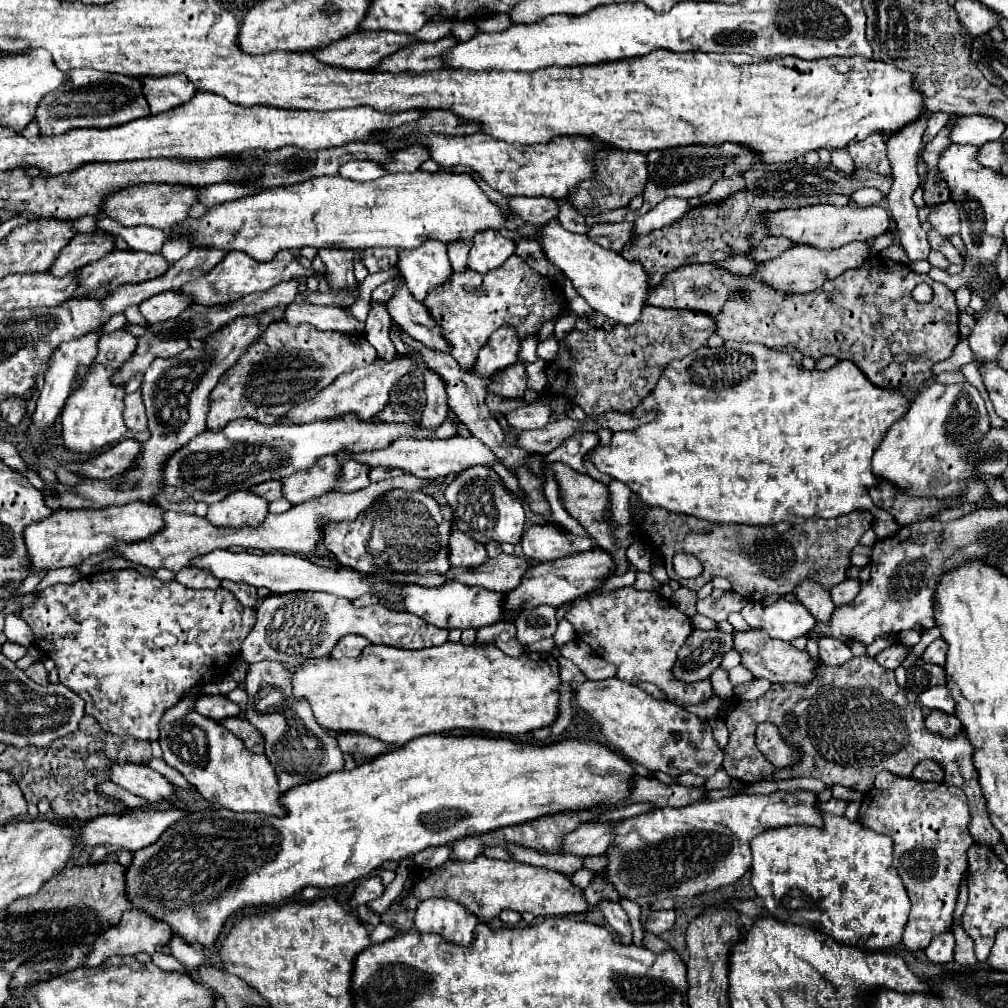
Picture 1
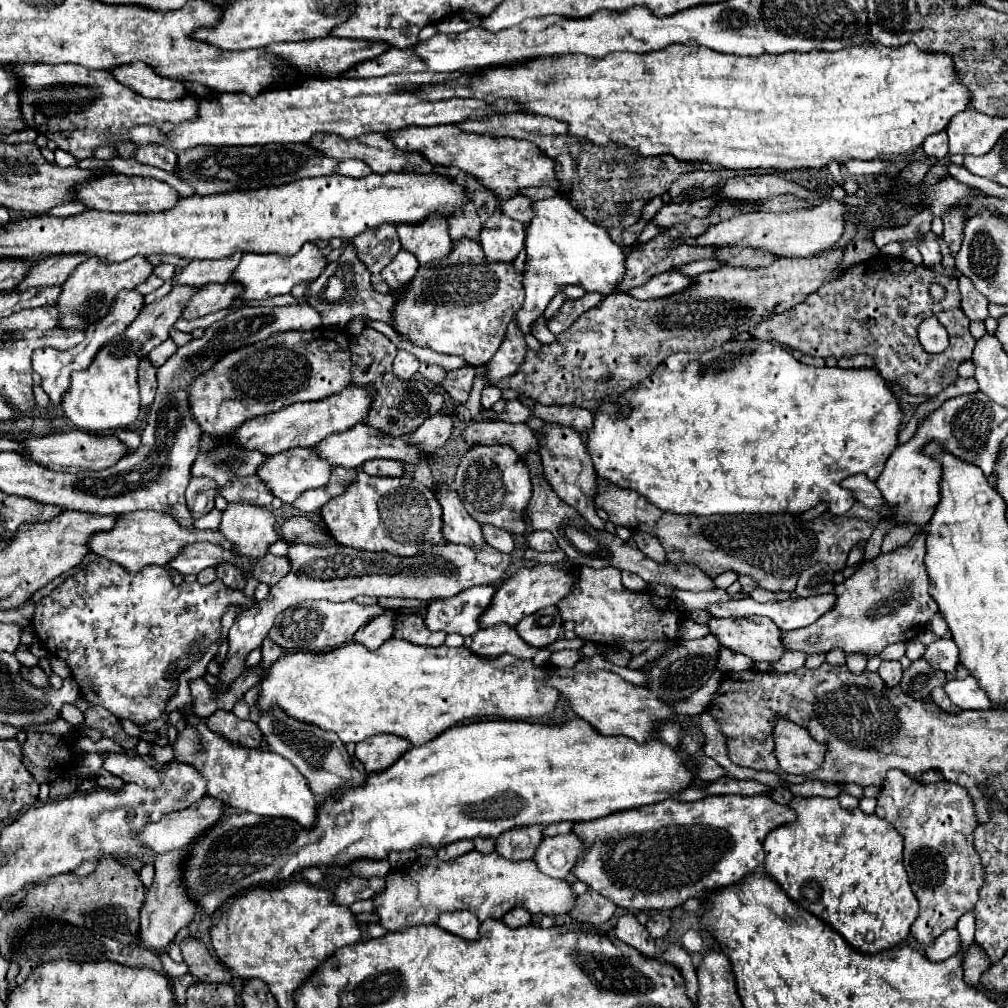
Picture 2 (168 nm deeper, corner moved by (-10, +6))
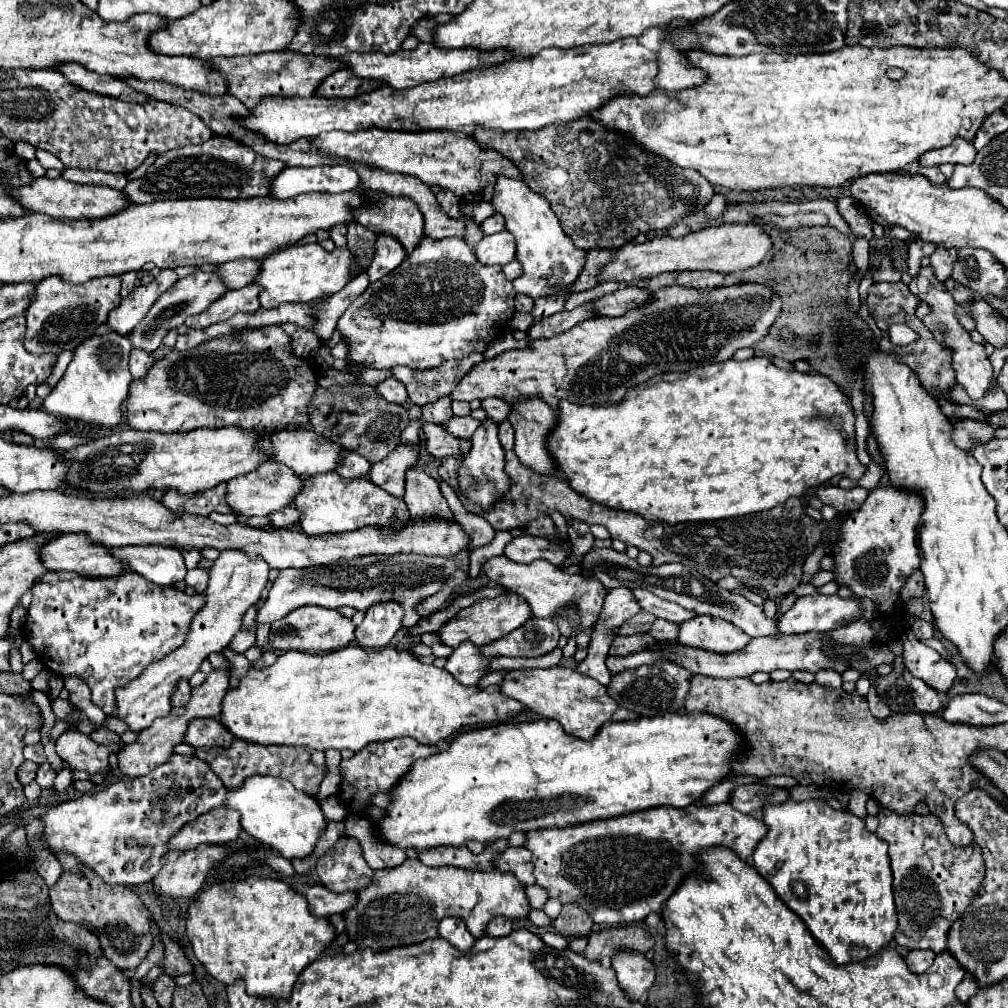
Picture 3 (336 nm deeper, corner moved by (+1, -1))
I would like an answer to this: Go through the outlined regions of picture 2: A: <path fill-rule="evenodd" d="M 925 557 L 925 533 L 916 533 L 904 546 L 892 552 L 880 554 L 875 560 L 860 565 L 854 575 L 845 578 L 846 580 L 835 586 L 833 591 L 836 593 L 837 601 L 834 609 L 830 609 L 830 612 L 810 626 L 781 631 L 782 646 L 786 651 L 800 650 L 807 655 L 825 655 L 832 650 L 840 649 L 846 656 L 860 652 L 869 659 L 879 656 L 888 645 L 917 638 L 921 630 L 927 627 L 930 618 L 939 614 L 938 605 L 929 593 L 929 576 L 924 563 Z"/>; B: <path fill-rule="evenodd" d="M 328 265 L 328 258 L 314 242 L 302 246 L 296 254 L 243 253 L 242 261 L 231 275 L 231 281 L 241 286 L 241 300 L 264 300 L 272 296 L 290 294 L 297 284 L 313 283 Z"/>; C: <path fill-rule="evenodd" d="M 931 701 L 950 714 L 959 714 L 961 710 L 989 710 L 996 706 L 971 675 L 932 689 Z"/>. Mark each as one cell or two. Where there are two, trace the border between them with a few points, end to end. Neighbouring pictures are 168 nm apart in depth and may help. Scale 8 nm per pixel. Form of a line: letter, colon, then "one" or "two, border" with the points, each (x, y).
A: one
B: one
C: two, border (943, 686), (945, 693), (961, 709)

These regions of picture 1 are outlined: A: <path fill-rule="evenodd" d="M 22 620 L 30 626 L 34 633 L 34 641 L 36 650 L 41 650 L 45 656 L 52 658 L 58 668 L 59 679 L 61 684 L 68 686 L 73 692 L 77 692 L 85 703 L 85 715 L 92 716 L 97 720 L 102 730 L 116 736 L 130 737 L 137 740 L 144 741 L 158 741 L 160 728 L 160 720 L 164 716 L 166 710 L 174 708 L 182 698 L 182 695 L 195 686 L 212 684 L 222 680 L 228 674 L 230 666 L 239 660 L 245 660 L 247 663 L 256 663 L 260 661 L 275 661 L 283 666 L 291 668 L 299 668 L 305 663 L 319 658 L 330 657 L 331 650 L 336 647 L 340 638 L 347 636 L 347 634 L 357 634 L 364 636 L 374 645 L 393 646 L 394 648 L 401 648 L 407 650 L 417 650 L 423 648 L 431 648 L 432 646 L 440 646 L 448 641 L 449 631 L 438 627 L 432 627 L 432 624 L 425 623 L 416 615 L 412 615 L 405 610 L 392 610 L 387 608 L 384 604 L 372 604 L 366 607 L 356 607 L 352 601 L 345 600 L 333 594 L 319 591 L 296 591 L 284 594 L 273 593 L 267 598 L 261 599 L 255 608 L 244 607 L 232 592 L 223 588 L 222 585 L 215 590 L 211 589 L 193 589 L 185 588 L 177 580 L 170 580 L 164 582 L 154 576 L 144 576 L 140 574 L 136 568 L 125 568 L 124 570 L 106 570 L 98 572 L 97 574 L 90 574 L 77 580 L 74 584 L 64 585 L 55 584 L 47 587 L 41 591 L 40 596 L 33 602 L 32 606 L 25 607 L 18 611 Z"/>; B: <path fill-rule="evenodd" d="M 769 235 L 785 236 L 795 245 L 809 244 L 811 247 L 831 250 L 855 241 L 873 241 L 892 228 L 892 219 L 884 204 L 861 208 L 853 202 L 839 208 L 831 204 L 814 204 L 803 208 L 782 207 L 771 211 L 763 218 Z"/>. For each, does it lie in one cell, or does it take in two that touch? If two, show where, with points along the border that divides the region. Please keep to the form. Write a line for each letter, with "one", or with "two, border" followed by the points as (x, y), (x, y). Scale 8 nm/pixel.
A: two, border (255, 608), (256, 619), (247, 636), (241, 642), (241, 656)
B: one

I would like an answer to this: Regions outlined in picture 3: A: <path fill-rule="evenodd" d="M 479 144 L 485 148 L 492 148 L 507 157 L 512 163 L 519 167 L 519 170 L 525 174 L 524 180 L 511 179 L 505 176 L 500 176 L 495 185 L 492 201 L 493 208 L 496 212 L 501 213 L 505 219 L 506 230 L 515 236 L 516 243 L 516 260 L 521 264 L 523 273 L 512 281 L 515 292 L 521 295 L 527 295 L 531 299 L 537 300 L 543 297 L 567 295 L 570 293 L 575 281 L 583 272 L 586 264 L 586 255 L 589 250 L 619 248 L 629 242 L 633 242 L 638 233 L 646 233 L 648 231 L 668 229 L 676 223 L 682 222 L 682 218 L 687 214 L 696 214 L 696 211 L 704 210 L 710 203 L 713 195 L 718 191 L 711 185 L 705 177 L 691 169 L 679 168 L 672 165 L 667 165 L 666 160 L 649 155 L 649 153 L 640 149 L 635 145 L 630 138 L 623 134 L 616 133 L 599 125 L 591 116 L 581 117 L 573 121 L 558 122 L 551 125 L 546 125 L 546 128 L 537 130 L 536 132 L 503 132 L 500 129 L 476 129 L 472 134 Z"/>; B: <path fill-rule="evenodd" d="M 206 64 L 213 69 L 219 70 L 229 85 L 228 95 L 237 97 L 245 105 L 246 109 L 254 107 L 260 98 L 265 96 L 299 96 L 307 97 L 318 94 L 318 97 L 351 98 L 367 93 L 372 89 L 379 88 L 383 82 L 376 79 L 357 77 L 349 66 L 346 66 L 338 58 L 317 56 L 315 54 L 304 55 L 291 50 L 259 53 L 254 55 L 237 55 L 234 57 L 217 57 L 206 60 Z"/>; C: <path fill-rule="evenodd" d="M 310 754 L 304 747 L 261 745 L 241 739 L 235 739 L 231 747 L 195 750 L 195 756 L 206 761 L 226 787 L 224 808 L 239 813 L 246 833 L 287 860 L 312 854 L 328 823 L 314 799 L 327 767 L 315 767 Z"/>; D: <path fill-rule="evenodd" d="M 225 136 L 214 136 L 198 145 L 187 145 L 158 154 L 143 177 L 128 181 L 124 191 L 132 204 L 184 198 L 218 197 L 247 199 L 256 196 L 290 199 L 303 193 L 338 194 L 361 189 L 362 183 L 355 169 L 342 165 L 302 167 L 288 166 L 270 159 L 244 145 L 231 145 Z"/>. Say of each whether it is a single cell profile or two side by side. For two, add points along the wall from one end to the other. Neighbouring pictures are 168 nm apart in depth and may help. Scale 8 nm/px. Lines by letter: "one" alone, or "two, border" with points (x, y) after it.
A: two, border (524, 180), (530, 188), (547, 201), (561, 228), (571, 240), (578, 247), (588, 251)
B: two, border (345, 66), (329, 74), (315, 88), (315, 93)
C: two, border (226, 788), (238, 785), (252, 774), (271, 774), (288, 780), (299, 790), (313, 796)
D: two, border (288, 166), (273, 180), (271, 194)

